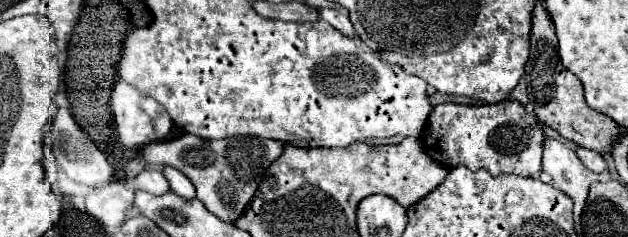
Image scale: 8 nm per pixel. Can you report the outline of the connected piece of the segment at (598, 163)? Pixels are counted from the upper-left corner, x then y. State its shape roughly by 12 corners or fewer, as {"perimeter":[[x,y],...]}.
{"perimeter":[[576,148],[578,158],[596,174],[608,172],[604,158],[588,148]]}

